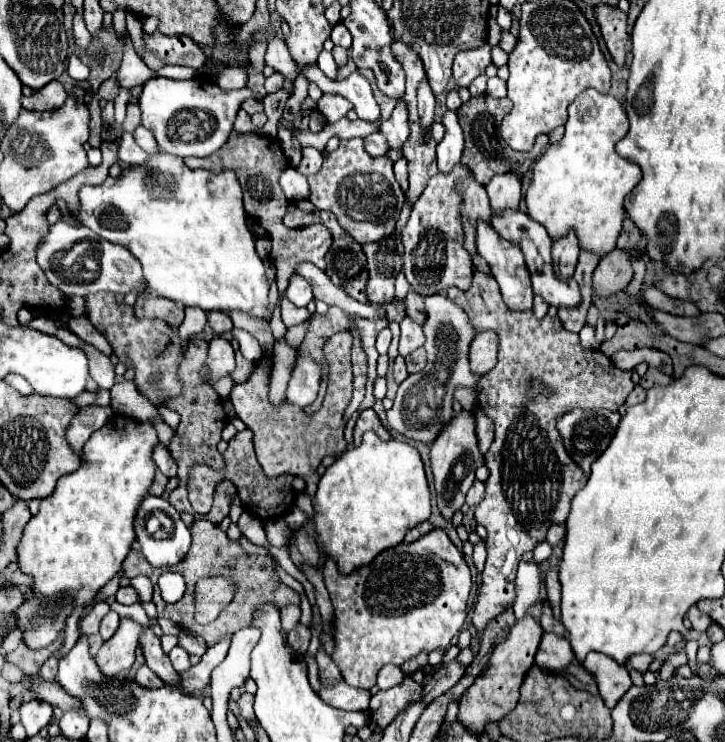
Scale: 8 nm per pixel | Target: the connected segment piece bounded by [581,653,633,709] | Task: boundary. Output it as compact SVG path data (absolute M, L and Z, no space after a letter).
M589 653L581 661L581 665L593 675L593 679L599 687L599 693L609 709L613 709L617 705L617 701L623 697L623 693L633 685L625 665L619 665L617 661L613 661L607 655Z

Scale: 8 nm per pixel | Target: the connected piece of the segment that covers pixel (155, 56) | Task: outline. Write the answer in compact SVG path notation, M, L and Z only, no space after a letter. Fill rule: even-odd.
M155 31L153 35L143 37L145 37L145 63L151 71L157 71L163 65L183 65L201 69L209 59L203 53L203 49L185 35L169 37Z

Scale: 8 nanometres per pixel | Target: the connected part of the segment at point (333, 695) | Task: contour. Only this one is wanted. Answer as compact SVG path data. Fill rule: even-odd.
M343 679L337 681L335 685L325 685L319 681L319 697L327 705L343 709L343 711L367 711L371 691L351 687Z

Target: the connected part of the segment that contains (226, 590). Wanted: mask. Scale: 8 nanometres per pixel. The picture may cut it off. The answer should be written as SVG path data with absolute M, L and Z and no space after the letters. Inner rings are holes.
M207 577L197 581L195 593L195 620L201 625L214 621L233 601L235 583L227 577Z

